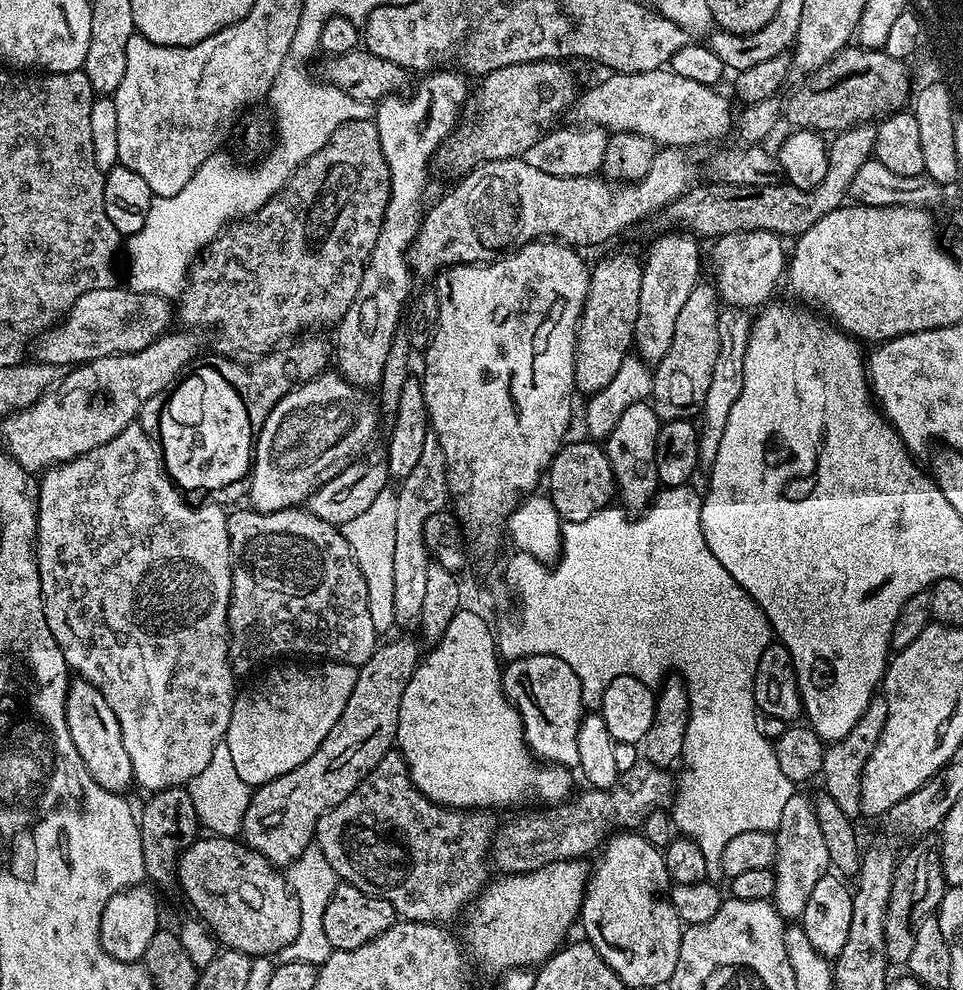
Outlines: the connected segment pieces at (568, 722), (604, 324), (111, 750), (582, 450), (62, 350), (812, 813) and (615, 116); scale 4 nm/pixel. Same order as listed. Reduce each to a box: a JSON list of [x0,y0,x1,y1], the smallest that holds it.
[[502,654,586,769],[574,252,642,394],[64,678,134,794],[546,439,617,522],[34,286,174,366],[772,792,831,919],[570,67,734,149]]

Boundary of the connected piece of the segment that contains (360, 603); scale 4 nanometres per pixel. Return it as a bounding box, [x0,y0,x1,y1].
[228,506,378,673]

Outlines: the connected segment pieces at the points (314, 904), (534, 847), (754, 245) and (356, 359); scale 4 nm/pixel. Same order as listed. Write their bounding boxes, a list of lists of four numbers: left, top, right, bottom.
[[278,850,338,966],[491,758,676,874],[712,230,786,310],[334,70,470,390]]

